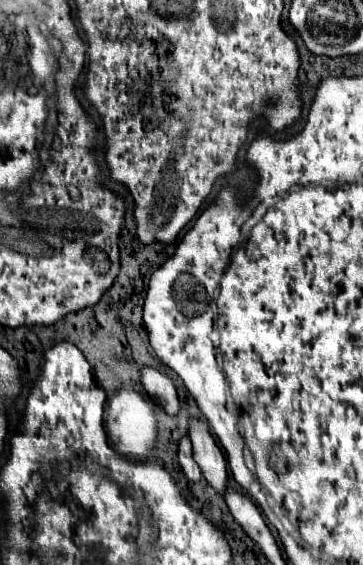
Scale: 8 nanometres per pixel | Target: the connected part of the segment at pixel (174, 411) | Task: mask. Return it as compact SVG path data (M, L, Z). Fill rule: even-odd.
M143 368L141 370L141 382L147 390L147 394L151 394L151 398L169 414L169 416L177 416L181 402L175 390L175 384L171 382L169 376L153 370L153 368Z

